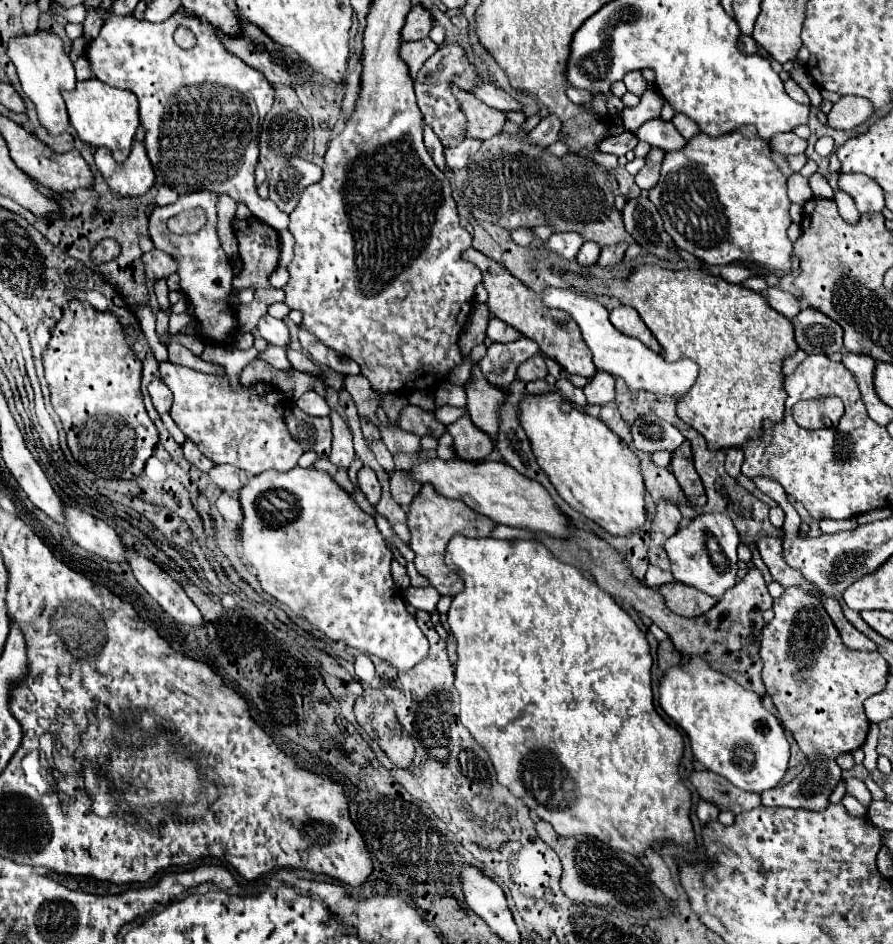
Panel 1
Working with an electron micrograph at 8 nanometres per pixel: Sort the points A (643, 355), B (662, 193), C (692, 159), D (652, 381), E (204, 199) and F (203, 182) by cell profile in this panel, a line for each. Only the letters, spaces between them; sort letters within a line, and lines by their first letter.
A D
B C
E
F

